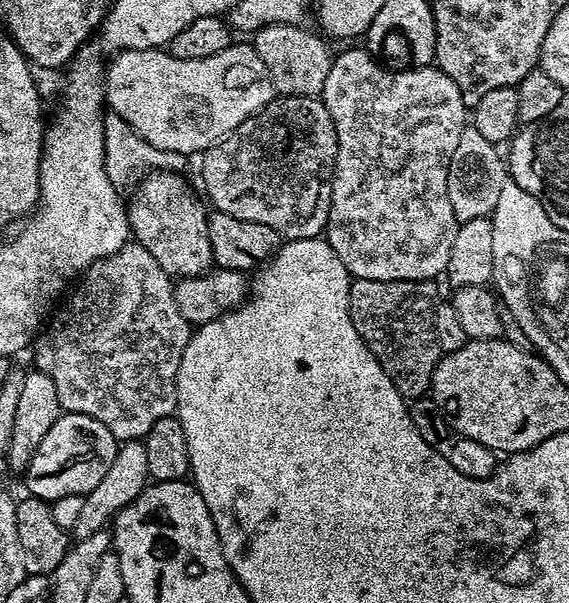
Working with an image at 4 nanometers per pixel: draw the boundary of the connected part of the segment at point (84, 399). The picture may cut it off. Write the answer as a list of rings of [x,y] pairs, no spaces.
[[[129,241],[124,247],[117,249],[117,253],[106,255],[104,259],[99,259],[89,270],[83,272],[77,286],[79,288],[75,292],[73,292],[74,290],[70,292],[70,295],[72,294],[71,300],[59,312],[56,310],[50,316],[46,326],[38,332],[33,343],[33,352],[35,351],[34,370],[45,373],[45,377],[53,380],[53,385],[57,388],[57,401],[64,412],[93,417],[97,421],[101,421],[101,425],[105,425],[105,429],[109,429],[109,433],[113,433],[113,437],[117,441],[142,440],[143,436],[149,433],[149,429],[153,429],[153,425],[157,421],[161,421],[166,415],[175,411],[177,369],[181,365],[181,353],[185,353],[185,345],[191,339],[193,330],[192,324],[187,323],[185,317],[177,309],[172,276],[167,275],[165,269],[161,269],[161,265],[157,265],[157,261],[153,261],[149,249],[145,249],[140,243]]]

